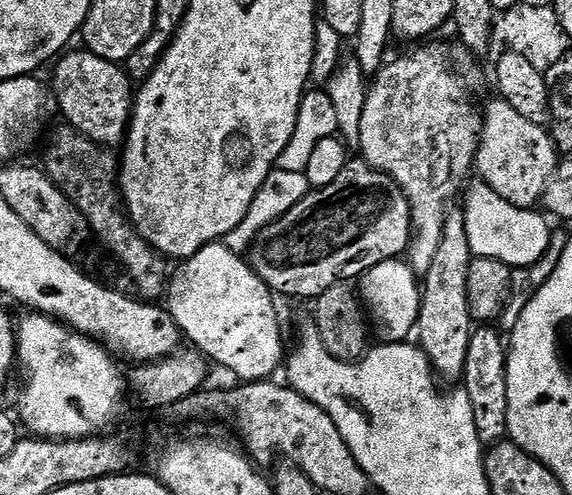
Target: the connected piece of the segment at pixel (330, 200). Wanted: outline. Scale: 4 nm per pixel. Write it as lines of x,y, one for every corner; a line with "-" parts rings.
356,157
348,161
342,169
338,177
335,178
330,185
324,188
309,190
308,195
302,201
298,201
298,205
294,205
294,209
290,209
290,213
286,213
282,217
278,217
278,221
274,221
266,229
262,229
262,233
252,242
250,248
250,264
257,277
268,286
269,290
277,296
293,295
296,299
308,299
314,301
322,293
326,293
326,289
330,289
335,283
346,283
349,281
359,280
370,269
374,269
374,265
378,265
387,259
400,259
407,252
408,244
412,242
412,218
410,217
410,205
407,197
404,196
404,190
397,185
395,181
385,175
382,171
373,171
363,158

